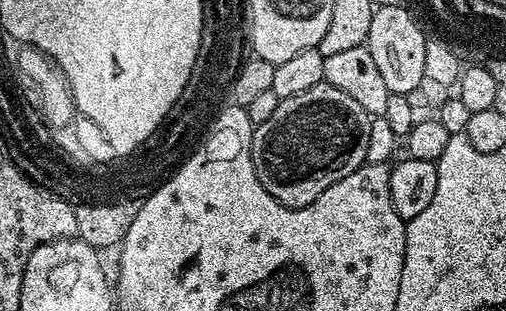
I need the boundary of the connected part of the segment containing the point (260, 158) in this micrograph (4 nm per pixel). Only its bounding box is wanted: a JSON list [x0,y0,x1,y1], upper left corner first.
[251,80,370,210]

